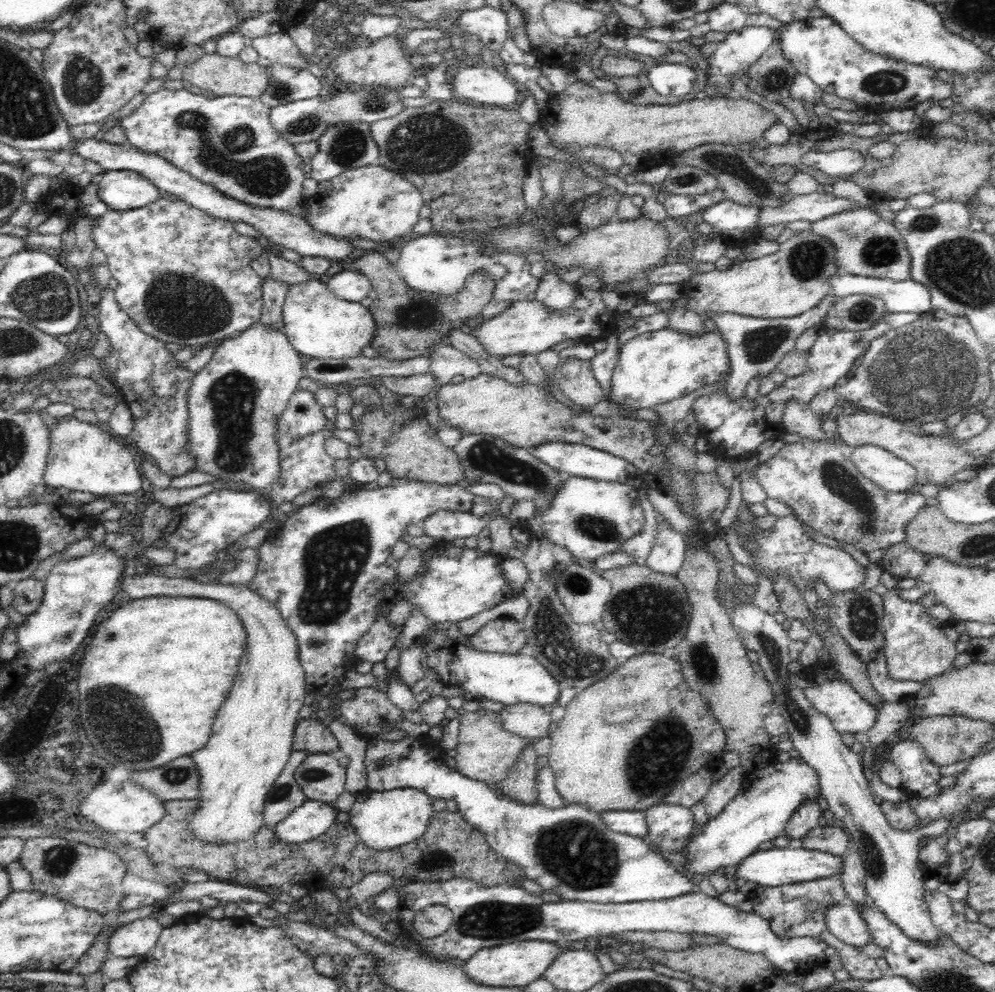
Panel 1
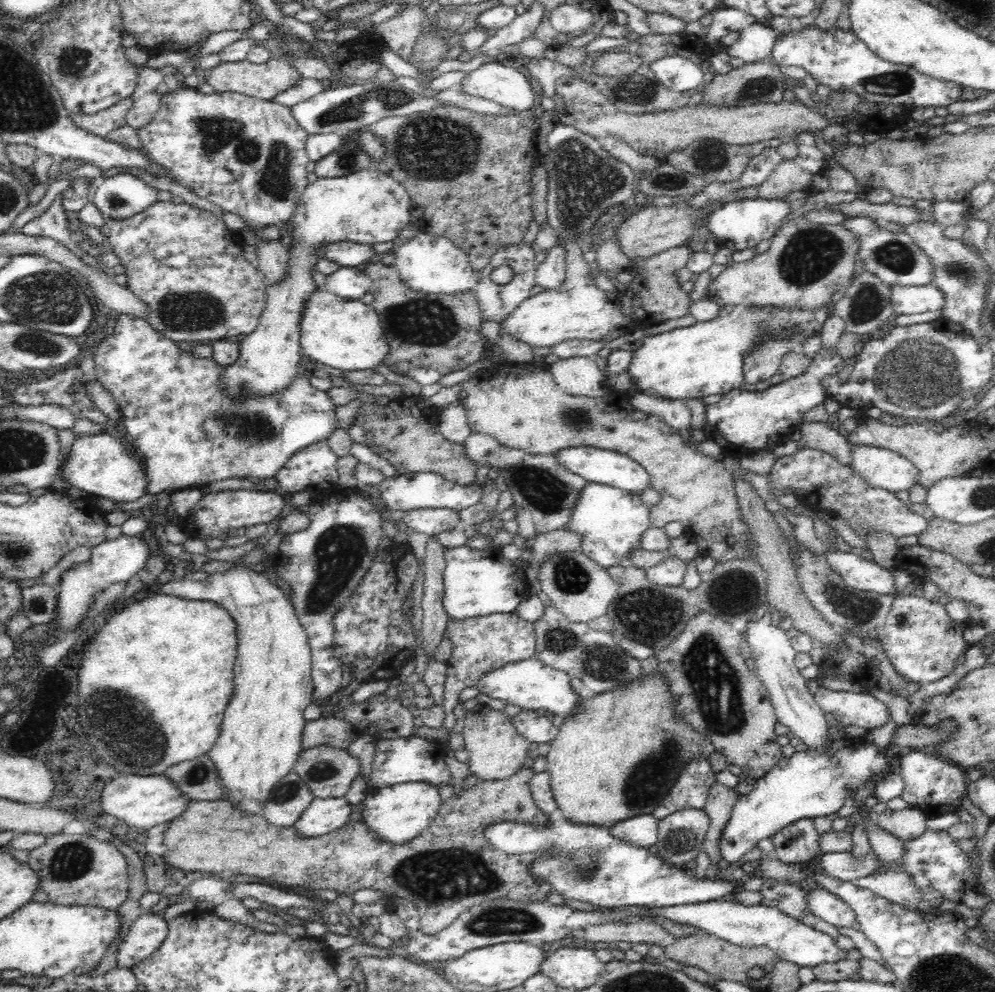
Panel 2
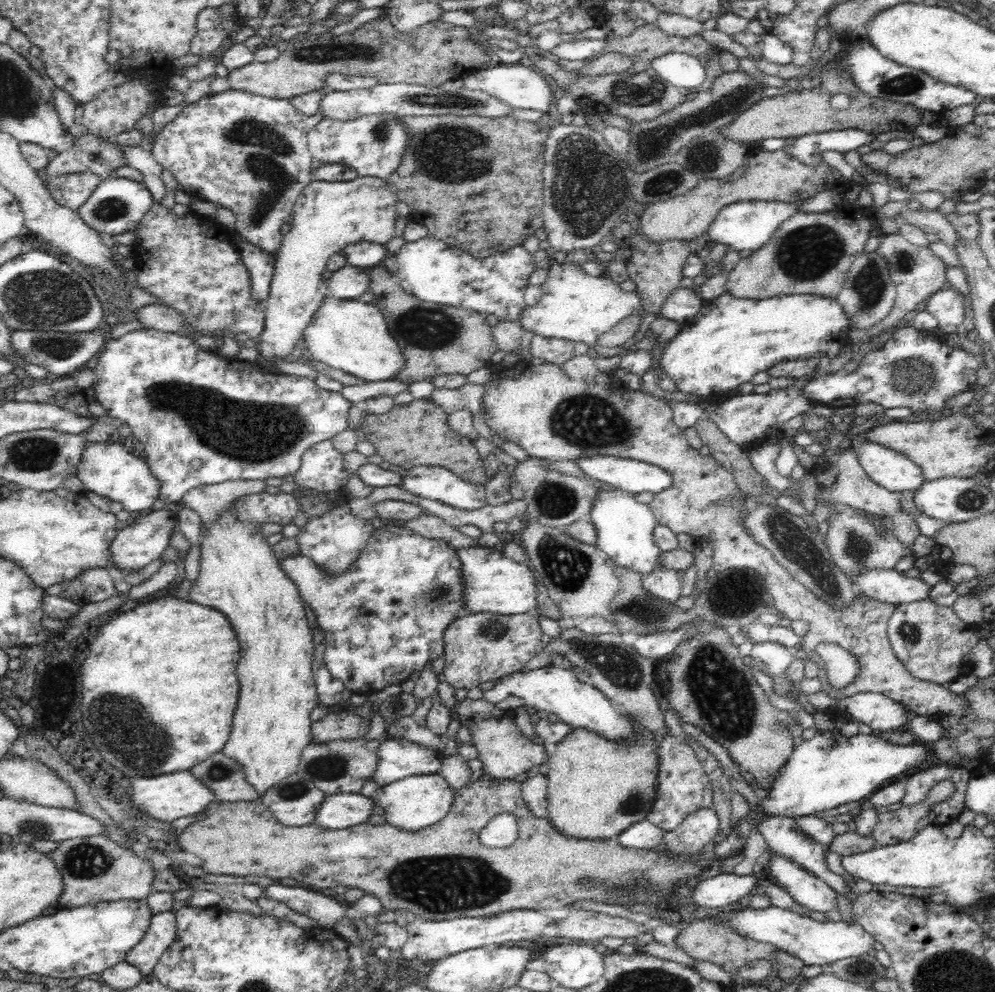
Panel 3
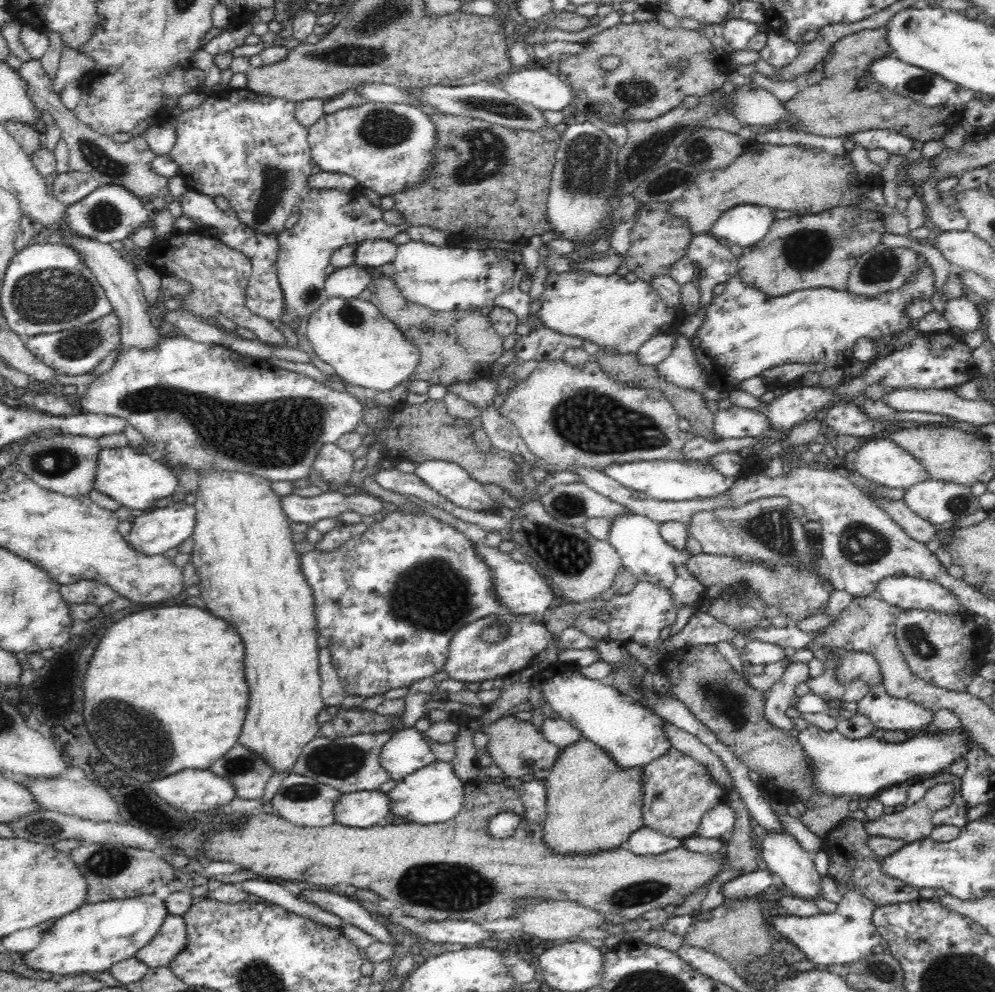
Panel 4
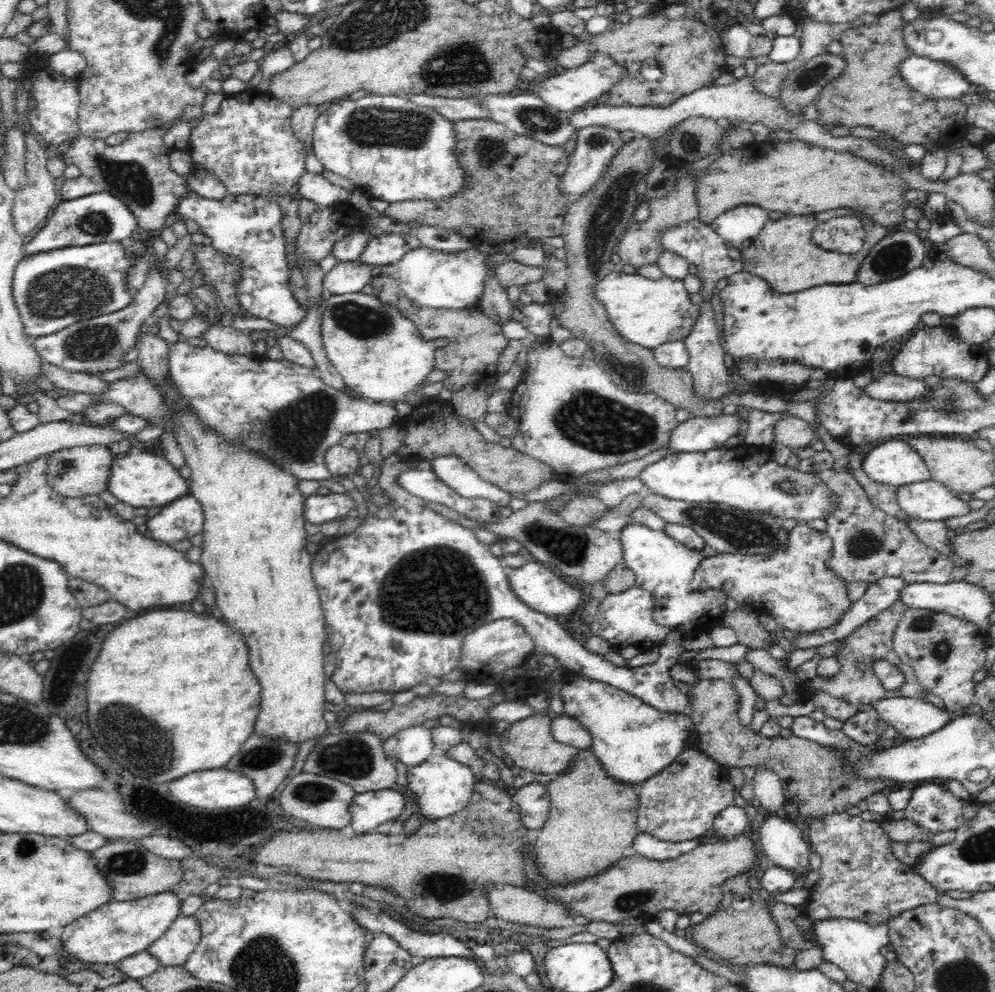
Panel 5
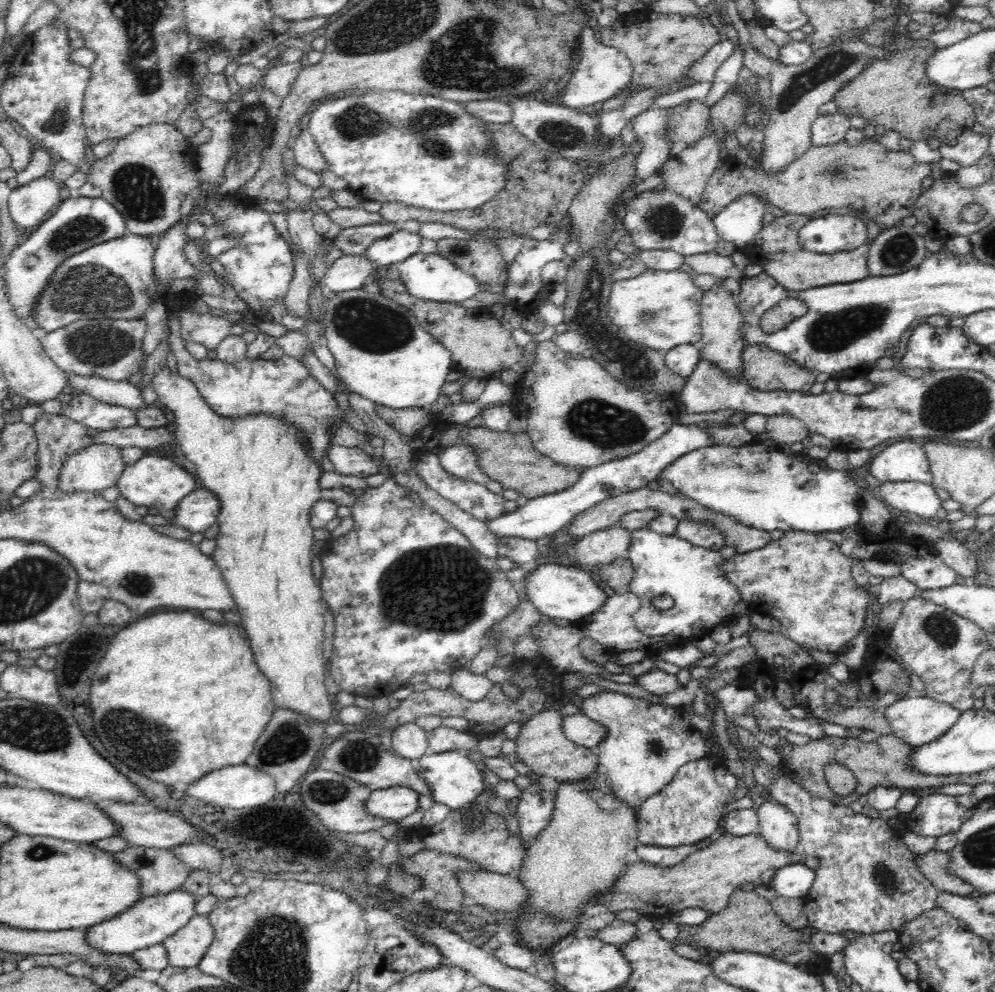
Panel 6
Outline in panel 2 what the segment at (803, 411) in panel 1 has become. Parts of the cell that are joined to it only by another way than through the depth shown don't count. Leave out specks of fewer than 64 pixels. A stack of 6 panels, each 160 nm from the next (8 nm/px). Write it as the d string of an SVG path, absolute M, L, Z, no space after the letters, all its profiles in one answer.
M800 422L795 429L800 431L807 448L822 450L834 456L843 466L852 464L852 448L846 433L840 427L826 422Z

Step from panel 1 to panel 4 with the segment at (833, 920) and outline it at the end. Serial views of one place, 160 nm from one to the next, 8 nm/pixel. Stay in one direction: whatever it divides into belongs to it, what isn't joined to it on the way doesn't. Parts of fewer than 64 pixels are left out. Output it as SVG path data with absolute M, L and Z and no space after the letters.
M784 829L778 832L768 832L766 836L759 839L762 846L762 858L766 862L766 868L780 877L780 882L785 888L790 888L794 897L814 902L822 892L822 875L816 871L814 865L814 852L810 852L799 845L799 842Z

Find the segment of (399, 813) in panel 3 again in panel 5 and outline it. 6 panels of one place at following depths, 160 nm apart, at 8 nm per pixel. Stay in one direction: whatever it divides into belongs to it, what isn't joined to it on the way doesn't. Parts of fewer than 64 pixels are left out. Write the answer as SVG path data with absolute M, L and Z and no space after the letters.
M445 755L431 756L428 760L407 768L407 787L418 802L418 816L425 818L440 819L466 808L478 779L480 777L474 774L469 766Z

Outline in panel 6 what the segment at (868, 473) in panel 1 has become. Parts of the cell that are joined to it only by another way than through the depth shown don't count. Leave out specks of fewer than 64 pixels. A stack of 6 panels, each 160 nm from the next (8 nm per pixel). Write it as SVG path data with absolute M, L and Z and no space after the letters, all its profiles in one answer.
M908 439L884 448L869 467L870 474L881 483L890 481L932 484L933 480L924 448Z

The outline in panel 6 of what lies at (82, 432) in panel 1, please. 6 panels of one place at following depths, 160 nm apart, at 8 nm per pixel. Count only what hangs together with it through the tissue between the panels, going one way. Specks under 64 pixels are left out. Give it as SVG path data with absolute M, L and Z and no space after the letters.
M144 456L134 464L128 464L115 484L126 500L134 503L136 507L155 507L164 514L168 514L184 496L190 495L196 490L194 476L181 468L174 460L162 456Z

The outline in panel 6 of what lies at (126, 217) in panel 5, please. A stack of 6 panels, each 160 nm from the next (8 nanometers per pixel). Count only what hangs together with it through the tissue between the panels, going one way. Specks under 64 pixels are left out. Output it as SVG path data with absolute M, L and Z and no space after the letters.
M72 194L62 199L59 207L47 217L46 222L29 231L24 243L18 244L6 258L6 295L16 315L30 323L33 328L37 328L33 320L33 306L53 270L65 261L65 258L90 246L121 238L126 232L126 220L122 213L104 197L88 198Z

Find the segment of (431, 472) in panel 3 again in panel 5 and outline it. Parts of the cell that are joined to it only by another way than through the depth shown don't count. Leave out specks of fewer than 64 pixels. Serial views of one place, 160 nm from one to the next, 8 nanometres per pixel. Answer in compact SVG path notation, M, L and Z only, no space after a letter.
M456 455L430 459L430 467L438 480L453 488L464 498L484 498L500 507L508 507L511 495L485 482Z

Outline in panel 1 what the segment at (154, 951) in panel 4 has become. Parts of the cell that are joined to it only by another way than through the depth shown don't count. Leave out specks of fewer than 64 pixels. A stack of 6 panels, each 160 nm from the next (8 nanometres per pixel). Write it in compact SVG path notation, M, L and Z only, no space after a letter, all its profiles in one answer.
M154 915L124 924L108 939L108 954L118 958L144 958L154 949L162 930Z

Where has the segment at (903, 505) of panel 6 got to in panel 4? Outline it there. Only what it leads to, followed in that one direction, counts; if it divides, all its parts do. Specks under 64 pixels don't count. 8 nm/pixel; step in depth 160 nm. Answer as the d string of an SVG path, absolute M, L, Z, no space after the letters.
M931 479L930 481L920 482L905 491L906 494L903 500L906 502L906 505L919 518L932 524L950 526L952 521L974 514L979 508L979 500L974 498L970 488L966 488L964 485L955 484L954 482Z

